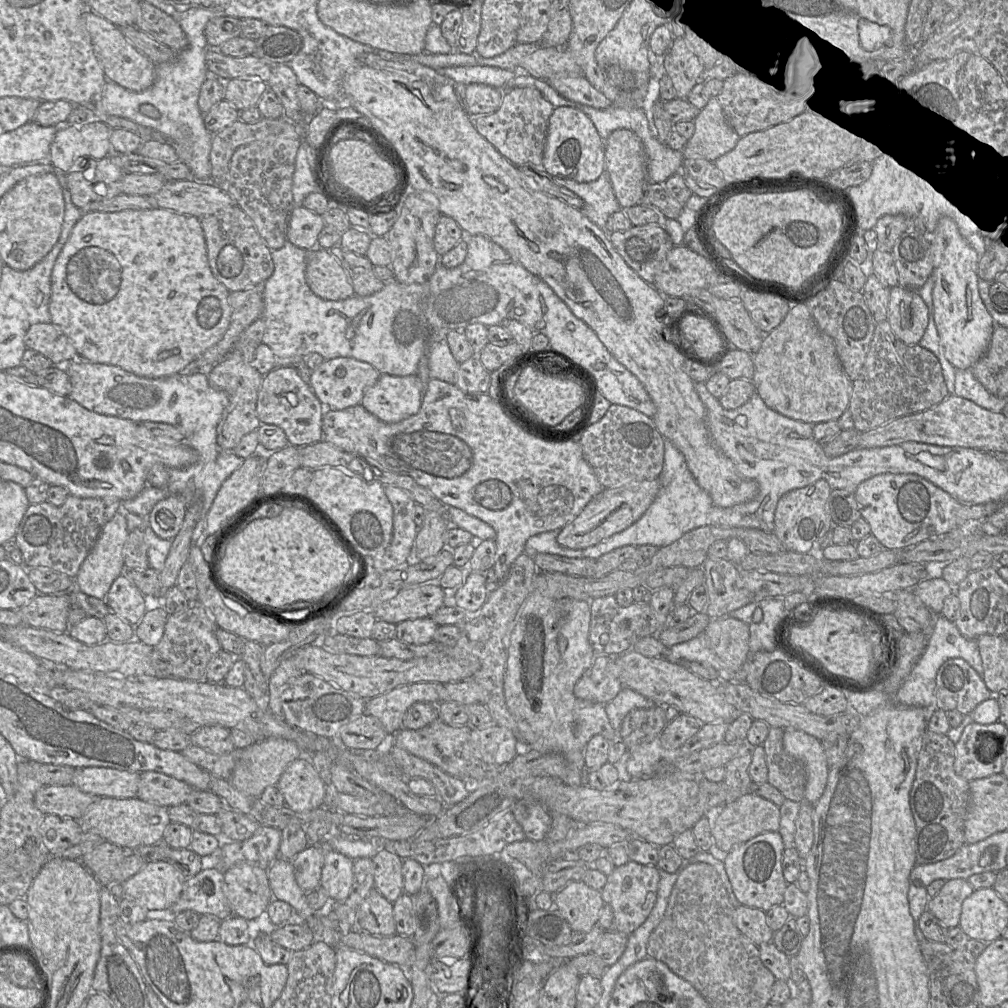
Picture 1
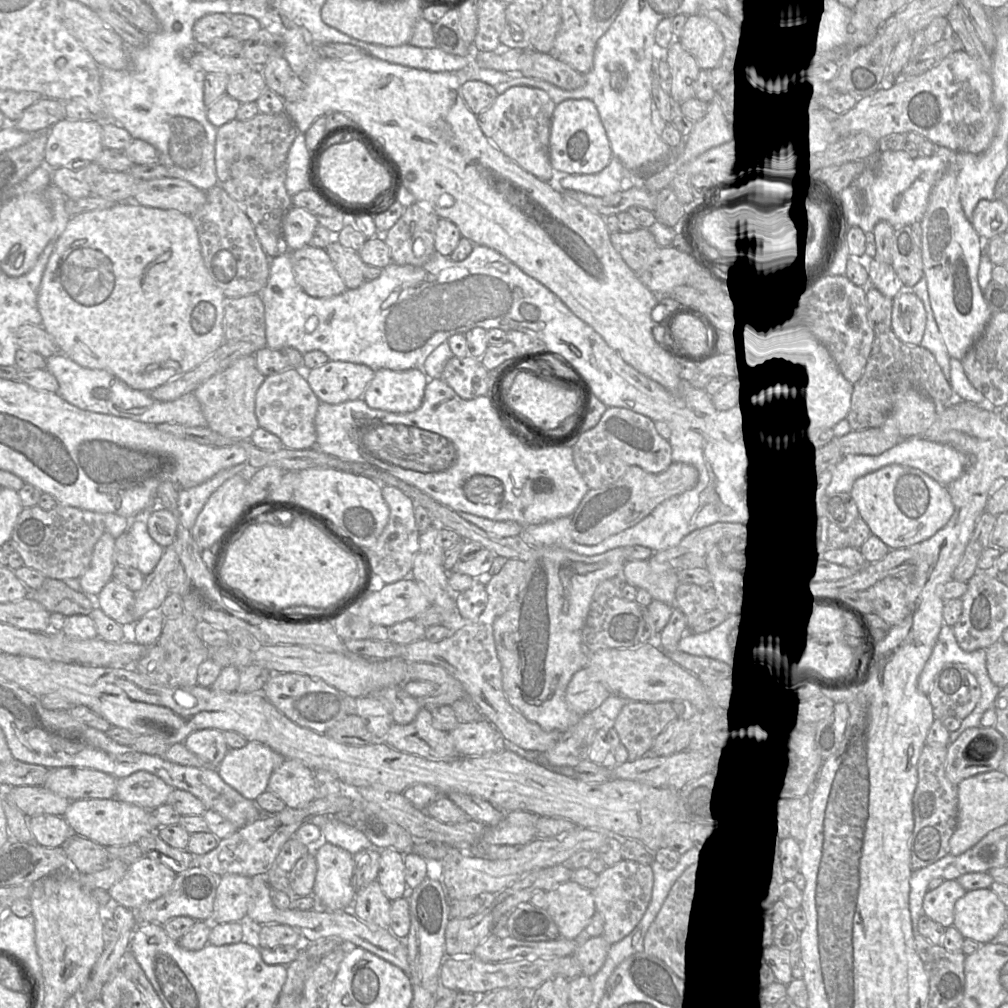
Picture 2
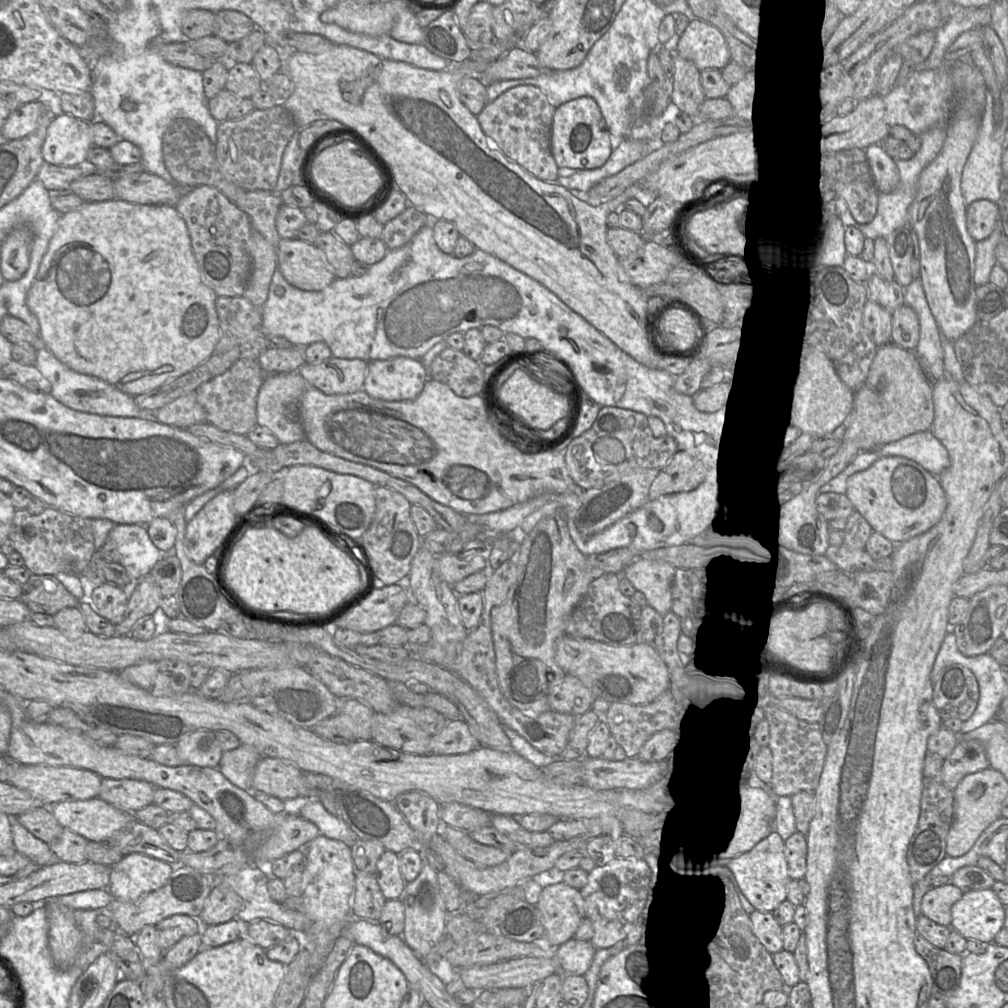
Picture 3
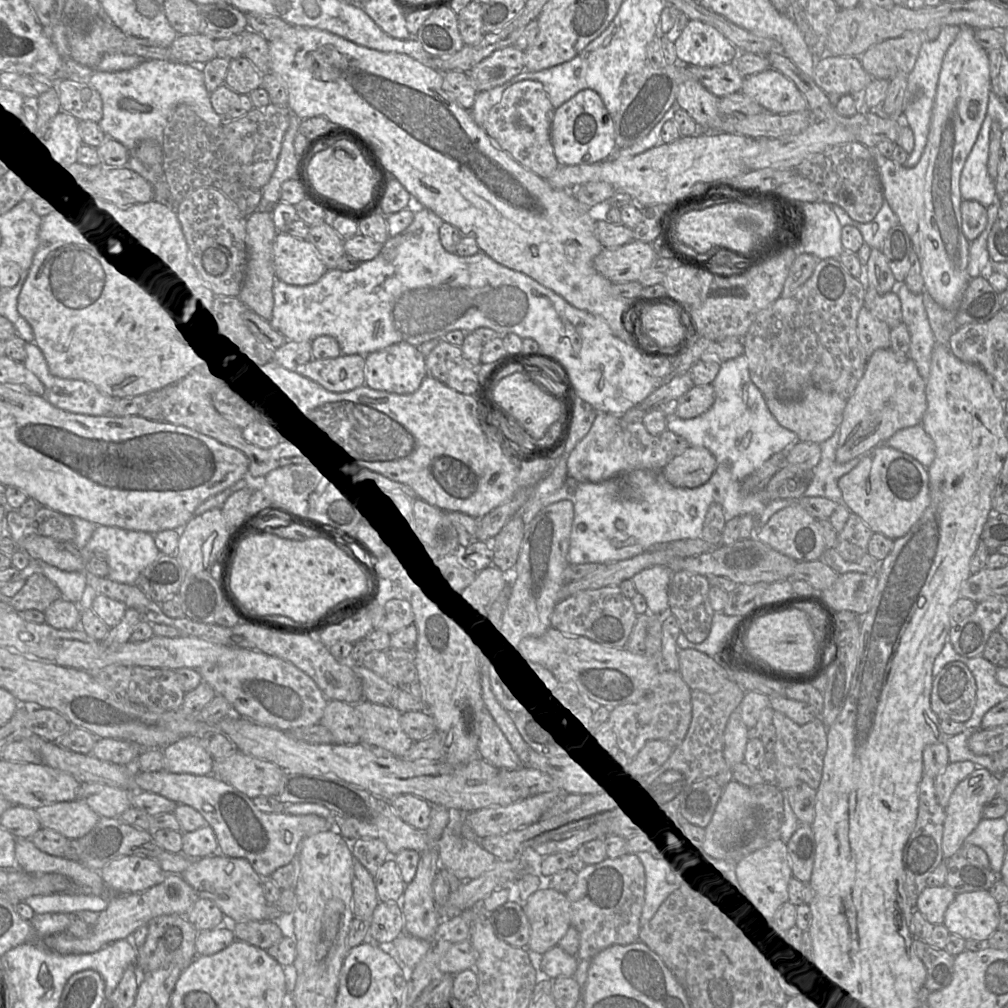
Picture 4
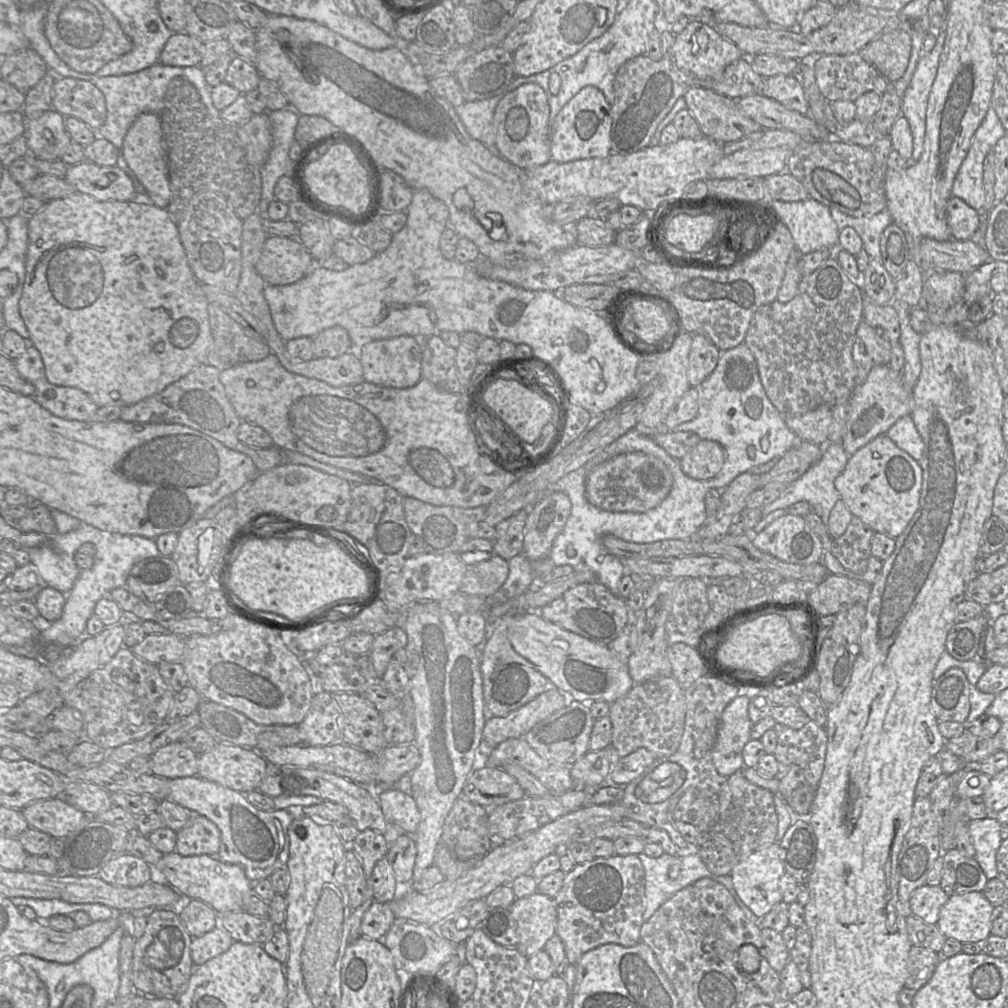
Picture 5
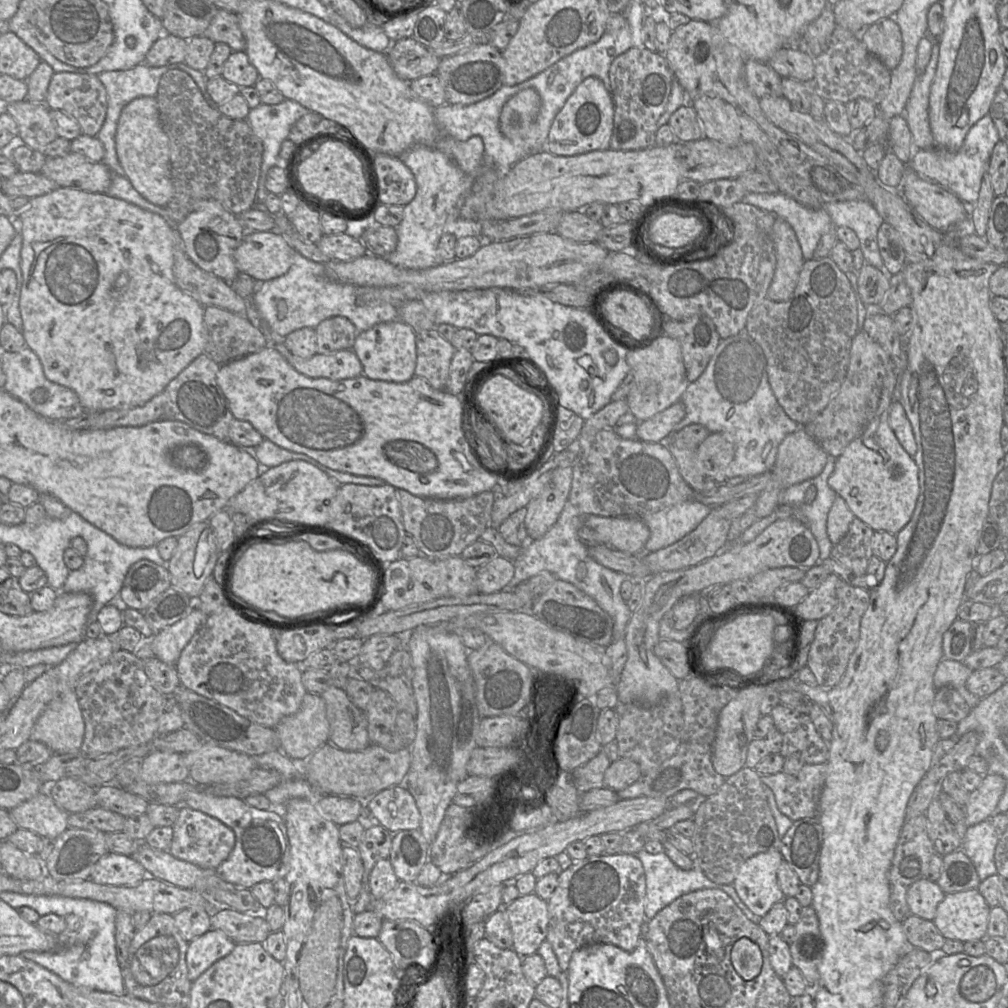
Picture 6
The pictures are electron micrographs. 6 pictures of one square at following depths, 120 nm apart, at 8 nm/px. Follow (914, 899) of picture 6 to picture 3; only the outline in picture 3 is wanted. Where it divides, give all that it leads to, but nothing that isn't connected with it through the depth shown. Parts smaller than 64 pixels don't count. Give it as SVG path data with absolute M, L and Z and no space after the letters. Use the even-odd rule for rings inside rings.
M951 883L933 887L922 898L921 913L937 924L950 926L951 908L963 894L960 888Z

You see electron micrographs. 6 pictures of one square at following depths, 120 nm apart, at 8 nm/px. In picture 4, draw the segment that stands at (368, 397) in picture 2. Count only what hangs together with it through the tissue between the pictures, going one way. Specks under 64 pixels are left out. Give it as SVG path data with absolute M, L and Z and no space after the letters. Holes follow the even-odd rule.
M406 342L365 356L365 385L374 390L411 394L426 376L425 357L416 346Z

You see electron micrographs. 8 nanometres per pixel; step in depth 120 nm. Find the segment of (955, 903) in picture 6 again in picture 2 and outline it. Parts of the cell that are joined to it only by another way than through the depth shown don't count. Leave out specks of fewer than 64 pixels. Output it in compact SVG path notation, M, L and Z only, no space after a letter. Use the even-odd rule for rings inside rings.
M990 888L967 891L955 904L953 926L964 938L992 942L1006 926L1006 909Z

